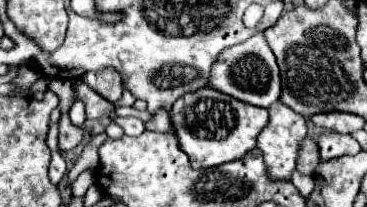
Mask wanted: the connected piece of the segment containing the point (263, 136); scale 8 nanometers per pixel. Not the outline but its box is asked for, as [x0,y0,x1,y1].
[257,101,307,179]

